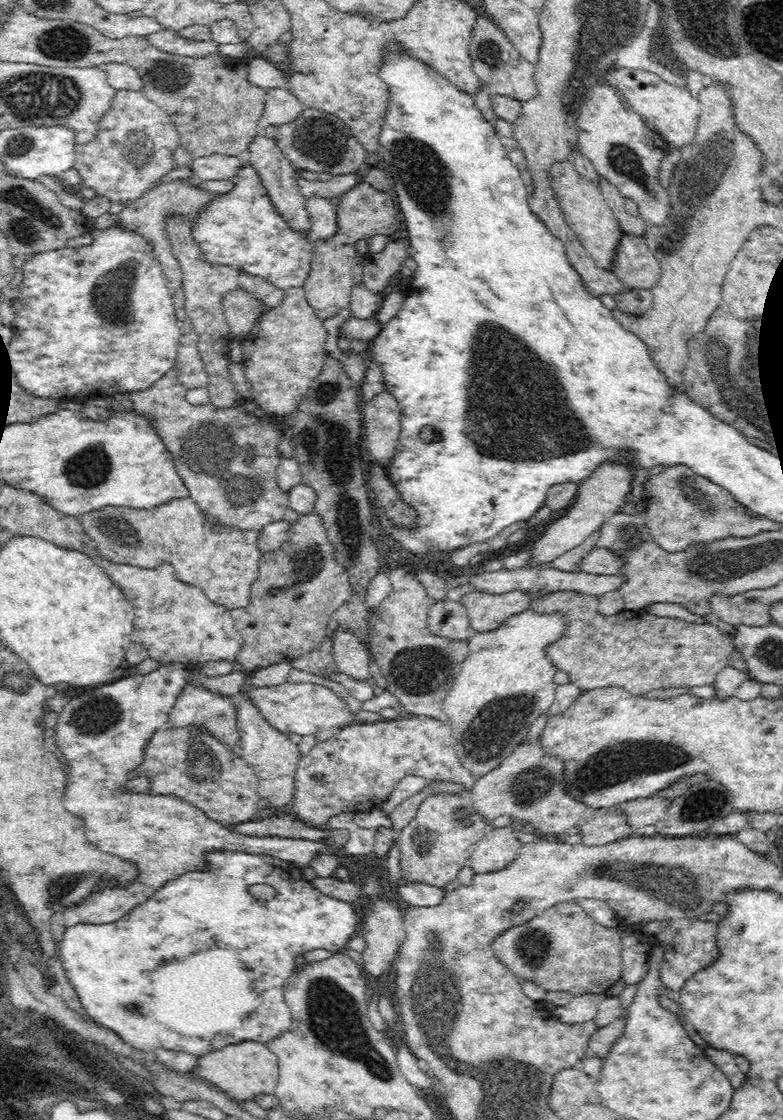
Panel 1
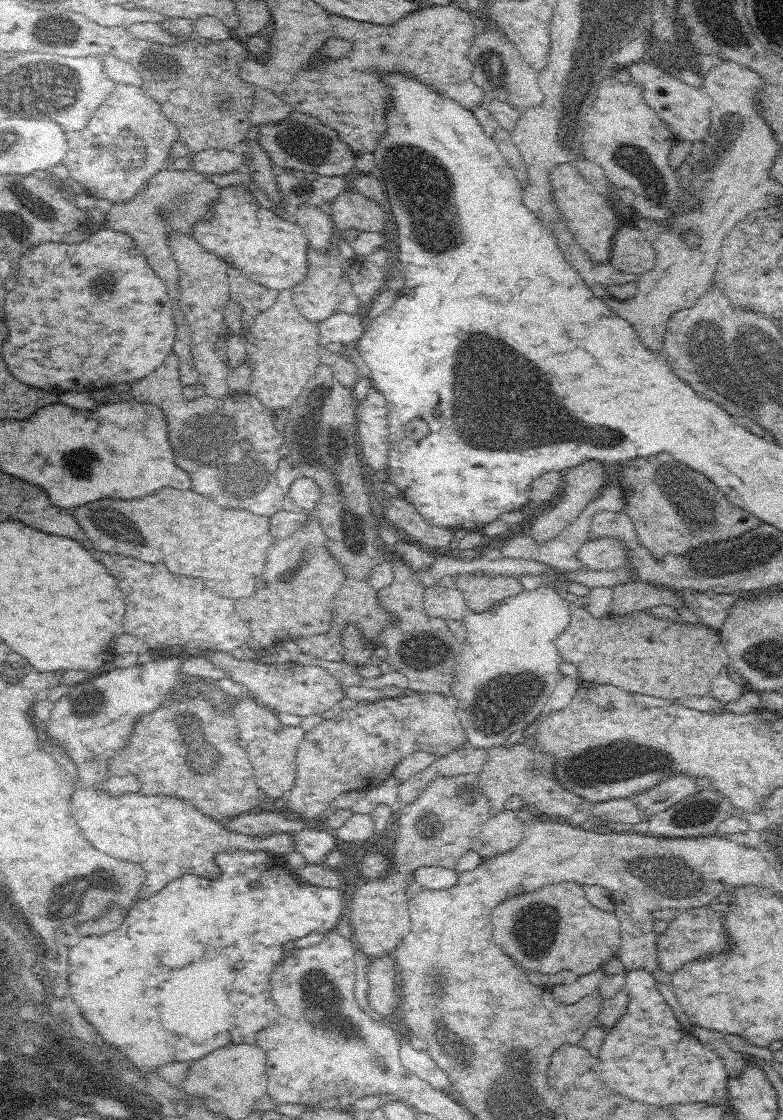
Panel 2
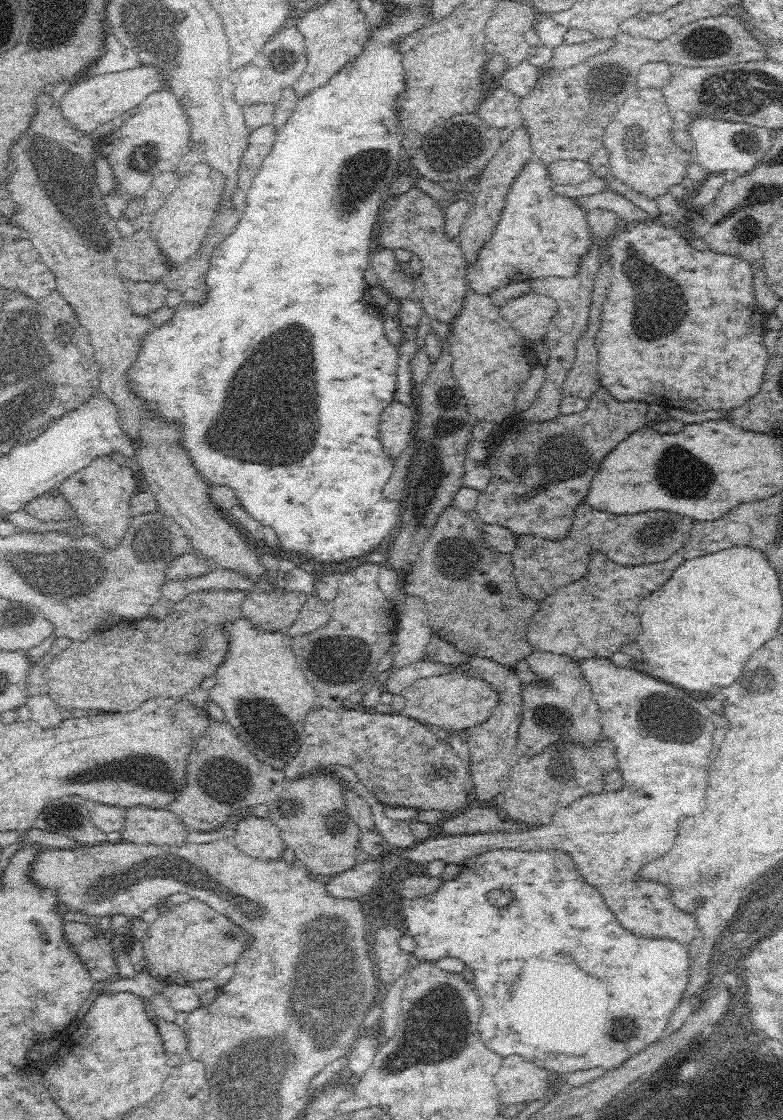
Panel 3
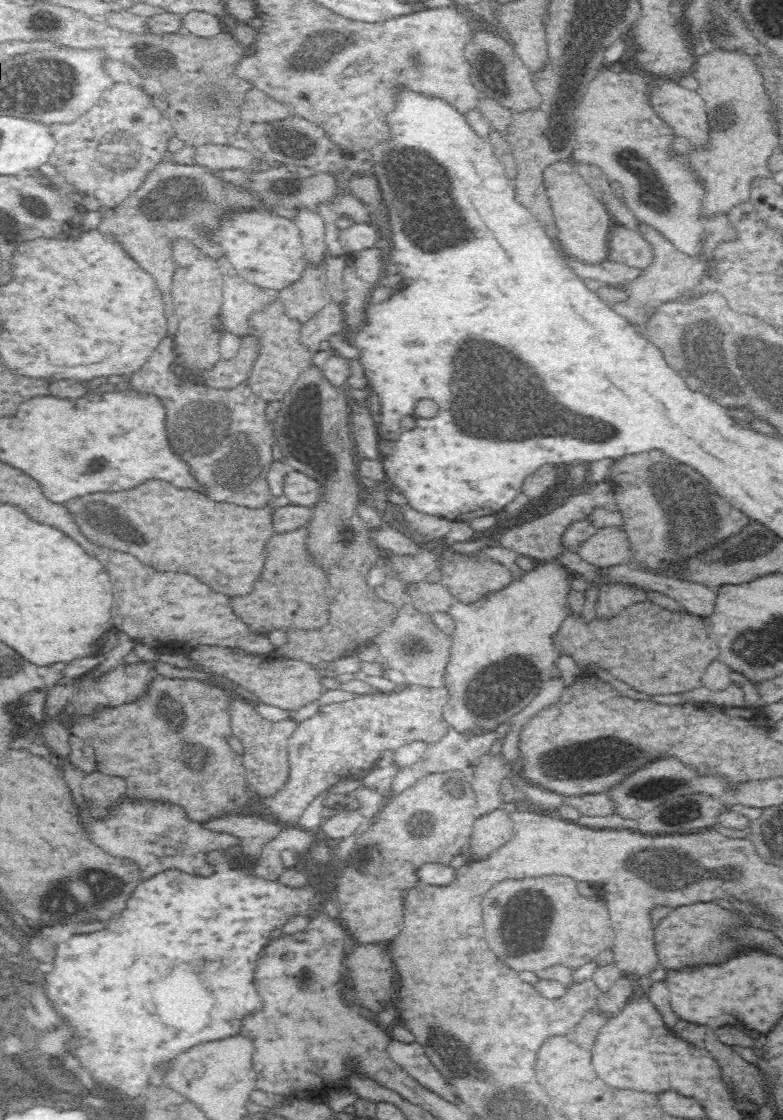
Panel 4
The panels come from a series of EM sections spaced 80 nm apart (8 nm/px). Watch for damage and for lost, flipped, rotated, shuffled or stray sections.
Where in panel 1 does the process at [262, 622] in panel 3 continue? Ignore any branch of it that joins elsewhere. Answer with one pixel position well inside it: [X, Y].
[486, 612]

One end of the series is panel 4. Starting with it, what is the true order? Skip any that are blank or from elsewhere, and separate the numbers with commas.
4, 2, 1, 3

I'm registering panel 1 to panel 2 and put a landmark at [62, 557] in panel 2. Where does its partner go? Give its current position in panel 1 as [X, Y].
[62, 560]

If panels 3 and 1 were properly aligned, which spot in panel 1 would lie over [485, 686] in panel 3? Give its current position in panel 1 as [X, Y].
[285, 698]

